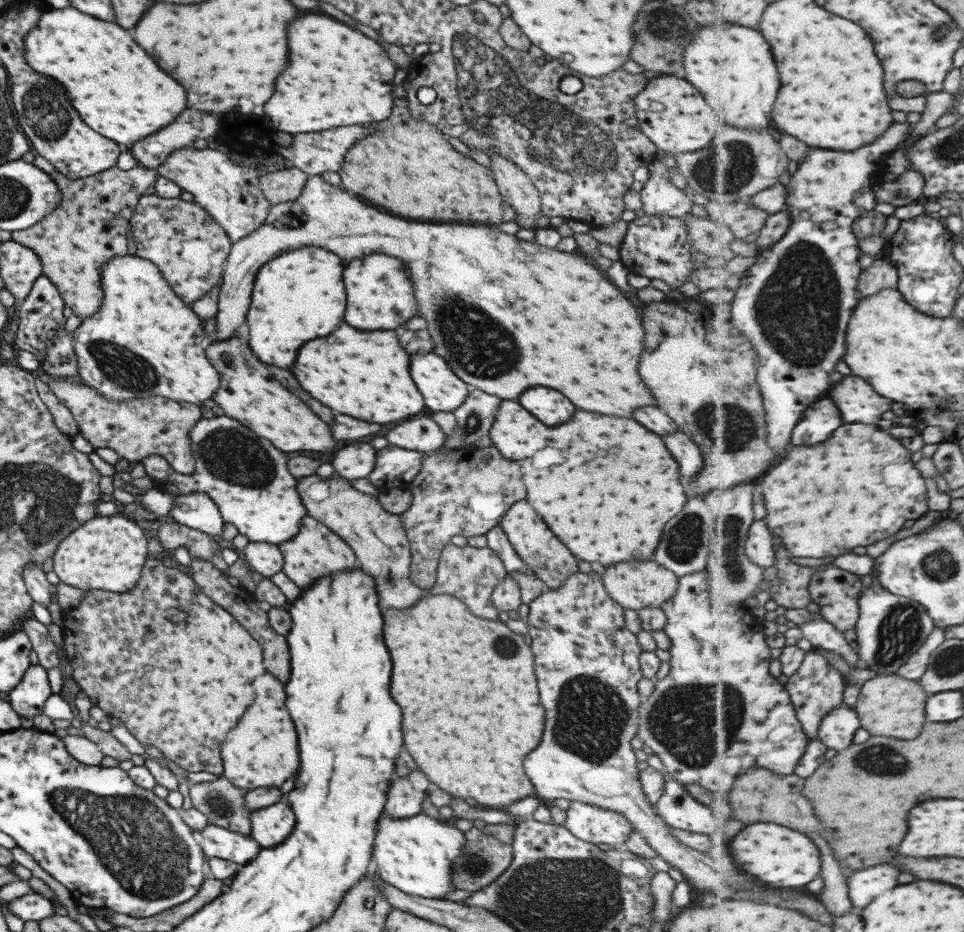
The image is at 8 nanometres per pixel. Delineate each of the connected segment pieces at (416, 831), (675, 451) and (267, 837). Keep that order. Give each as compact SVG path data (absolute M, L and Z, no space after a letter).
M382 813L377 820L374 844L372 847L373 870L379 874L379 878L388 884L399 888L402 892L414 896L440 899L447 892L455 890L453 886L453 864L455 858L463 853L465 833L456 829L453 821L434 819L424 813L408 818L396 818Z
M674 432L670 436L664 436L664 444L680 464L680 474L686 476L688 480L692 480L704 466L702 452L684 432Z
M284 800L251 812L252 838L262 848L282 844L296 826L295 812Z

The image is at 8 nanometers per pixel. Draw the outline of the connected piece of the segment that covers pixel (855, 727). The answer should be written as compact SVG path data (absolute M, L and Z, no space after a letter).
M844 704L824 717L819 739L828 748L846 750L855 743L856 733L862 728L862 722L859 712Z

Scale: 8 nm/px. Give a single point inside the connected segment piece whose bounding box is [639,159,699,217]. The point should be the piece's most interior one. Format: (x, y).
(659, 196)

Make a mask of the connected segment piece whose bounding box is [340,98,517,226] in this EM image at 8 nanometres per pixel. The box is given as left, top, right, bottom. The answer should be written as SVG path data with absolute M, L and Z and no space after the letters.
M394 98L392 116L370 128L376 134L358 140L340 168L341 188L347 192L362 194L404 218L426 216L426 220L468 220L489 226L517 220L516 211L499 193L491 167L456 152L436 126L414 120L406 98Z

